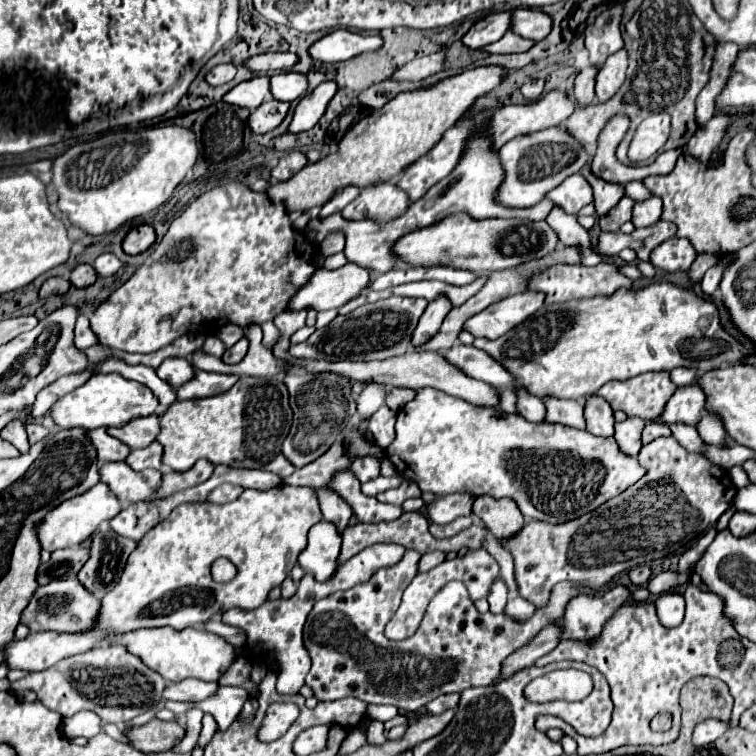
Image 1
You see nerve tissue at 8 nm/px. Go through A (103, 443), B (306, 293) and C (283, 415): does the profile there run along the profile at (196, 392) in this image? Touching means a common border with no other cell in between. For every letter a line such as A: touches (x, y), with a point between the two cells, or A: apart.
A: apart
B: apart
C: touches (211, 395)

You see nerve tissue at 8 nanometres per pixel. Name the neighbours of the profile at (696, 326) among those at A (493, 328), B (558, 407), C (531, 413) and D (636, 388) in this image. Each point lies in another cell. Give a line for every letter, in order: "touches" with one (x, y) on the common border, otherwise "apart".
A: touches (511, 328)
B: touches (562, 399)
C: touches (533, 395)
D: touches (630, 377)

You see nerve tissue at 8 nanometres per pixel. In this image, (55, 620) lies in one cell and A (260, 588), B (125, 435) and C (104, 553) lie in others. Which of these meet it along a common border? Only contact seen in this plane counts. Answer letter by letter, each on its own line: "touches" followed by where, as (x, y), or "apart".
A: touches (72, 632)
B: apart
C: touches (87, 589)

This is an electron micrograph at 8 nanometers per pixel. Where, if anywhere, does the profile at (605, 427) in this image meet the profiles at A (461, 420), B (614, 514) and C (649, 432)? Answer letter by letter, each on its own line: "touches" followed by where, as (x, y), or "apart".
A: touches (598, 436)
B: apart
C: apart

